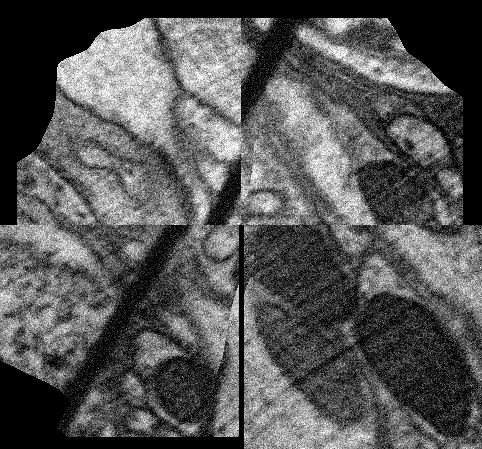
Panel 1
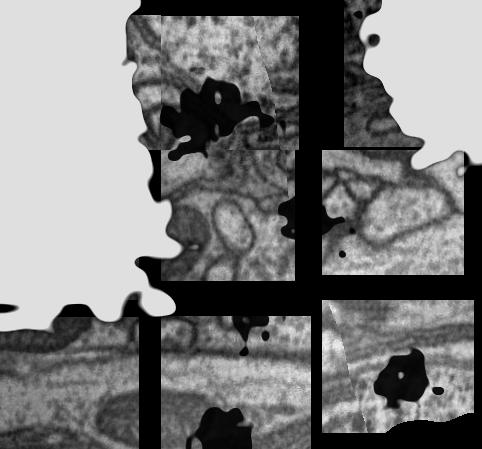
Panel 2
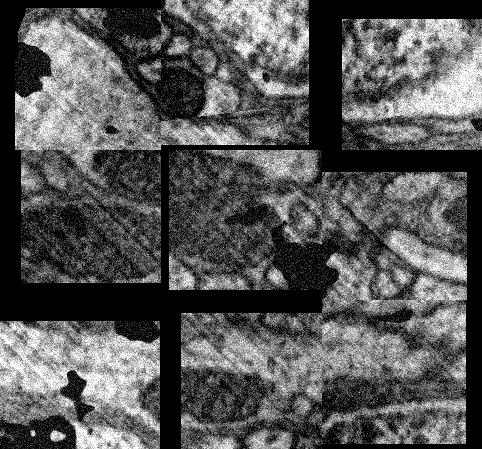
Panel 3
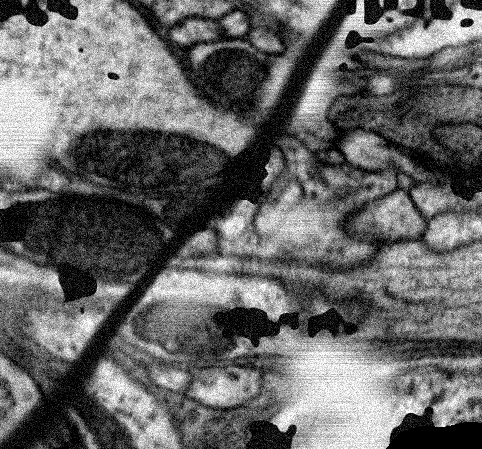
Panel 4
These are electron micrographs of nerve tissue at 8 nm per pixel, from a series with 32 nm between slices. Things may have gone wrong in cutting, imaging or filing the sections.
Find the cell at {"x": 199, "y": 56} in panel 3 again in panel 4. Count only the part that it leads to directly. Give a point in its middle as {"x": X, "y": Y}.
{"x": 266, "y": 43}

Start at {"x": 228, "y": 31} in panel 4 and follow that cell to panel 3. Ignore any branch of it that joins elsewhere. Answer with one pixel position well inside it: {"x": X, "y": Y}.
{"x": 180, "y": 46}

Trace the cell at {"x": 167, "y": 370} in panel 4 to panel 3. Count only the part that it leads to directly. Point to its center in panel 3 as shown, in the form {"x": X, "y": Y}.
{"x": 217, "y": 448}

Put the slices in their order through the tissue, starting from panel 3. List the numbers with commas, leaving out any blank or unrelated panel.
3, 2, 1, 4

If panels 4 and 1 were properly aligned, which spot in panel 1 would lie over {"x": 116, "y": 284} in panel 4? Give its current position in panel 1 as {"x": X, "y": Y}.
{"x": 439, "y": 313}

